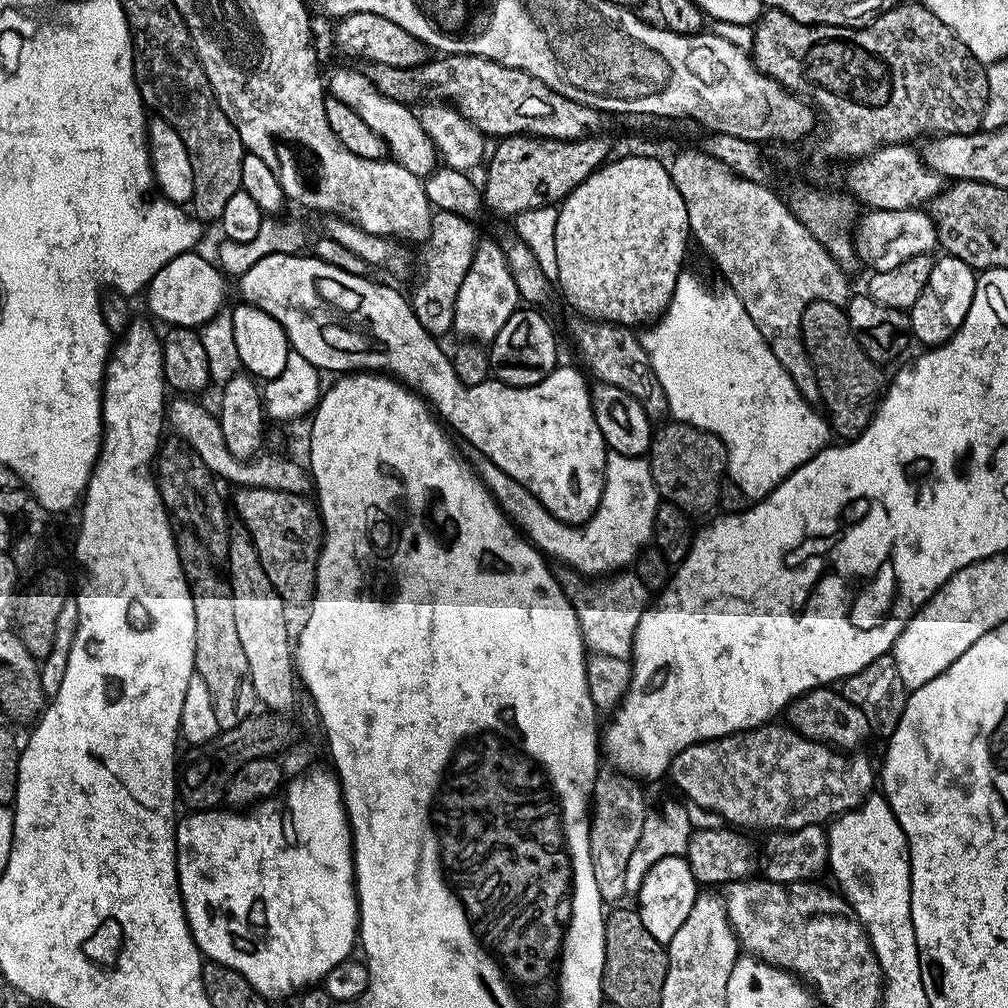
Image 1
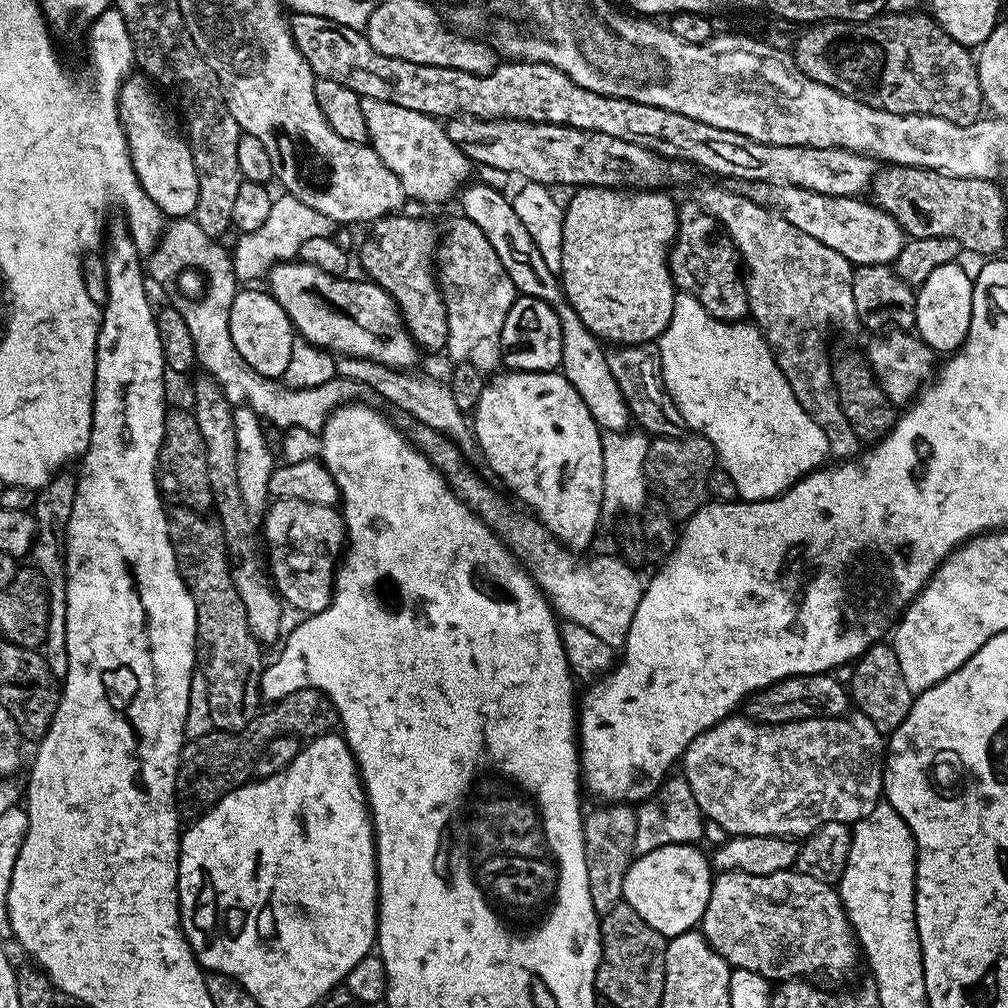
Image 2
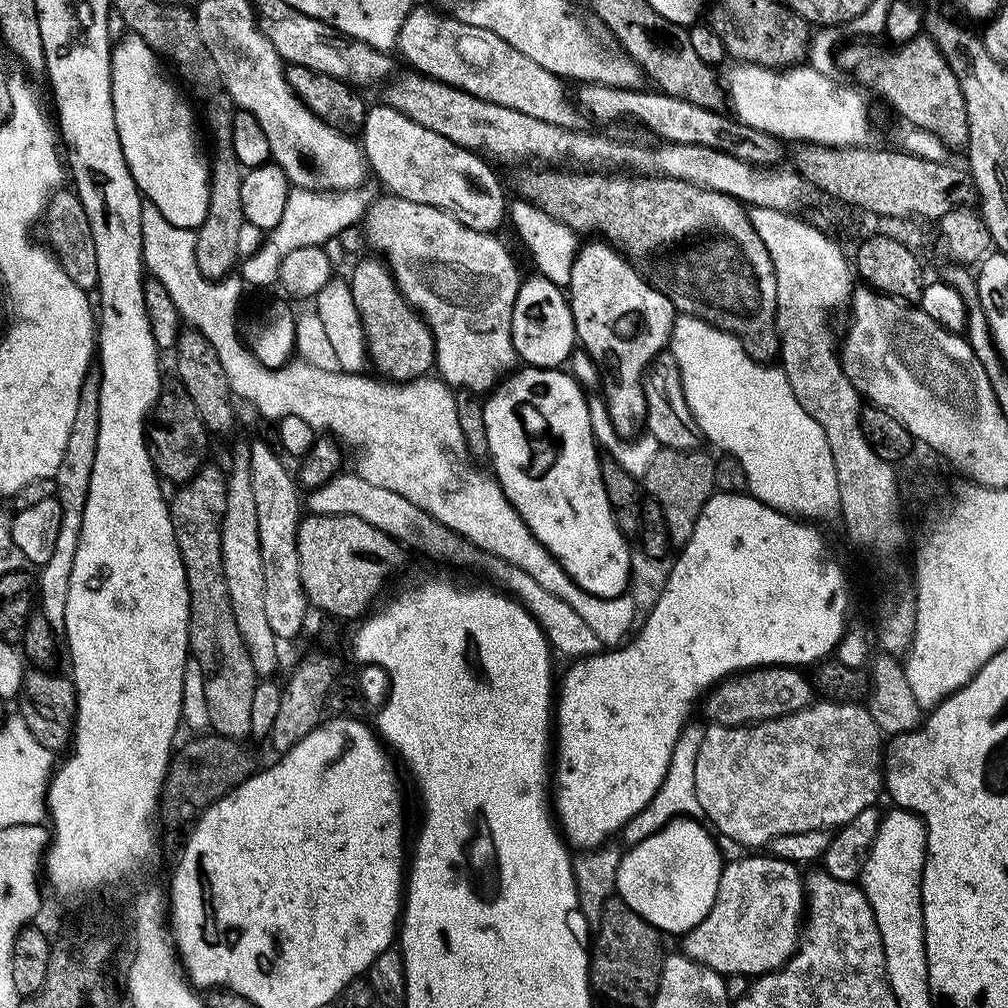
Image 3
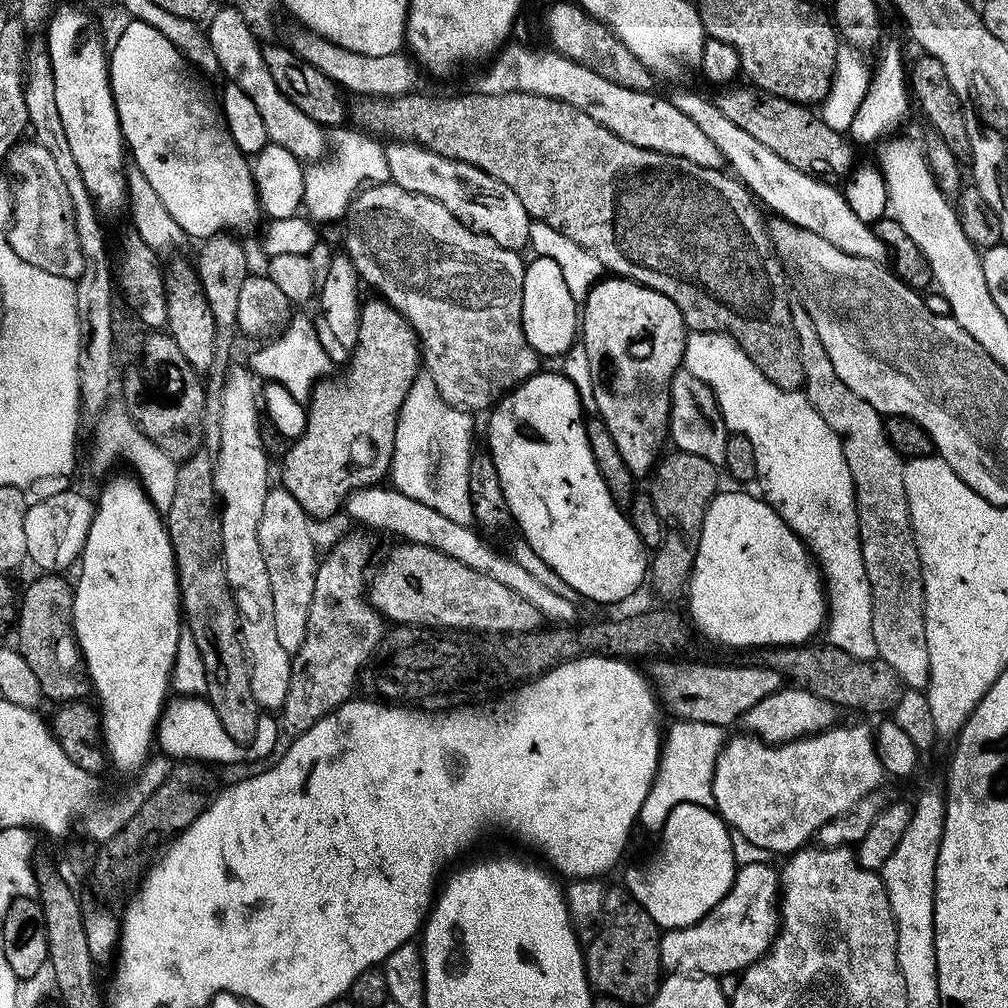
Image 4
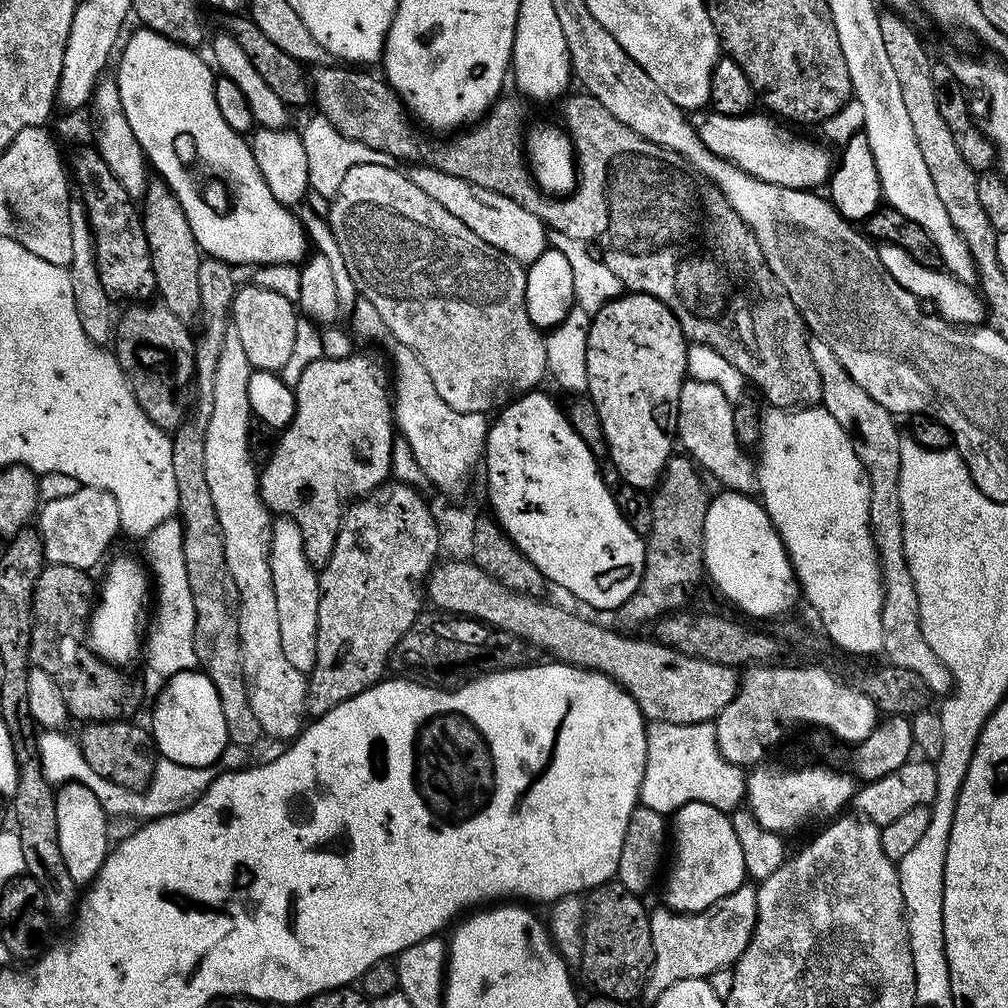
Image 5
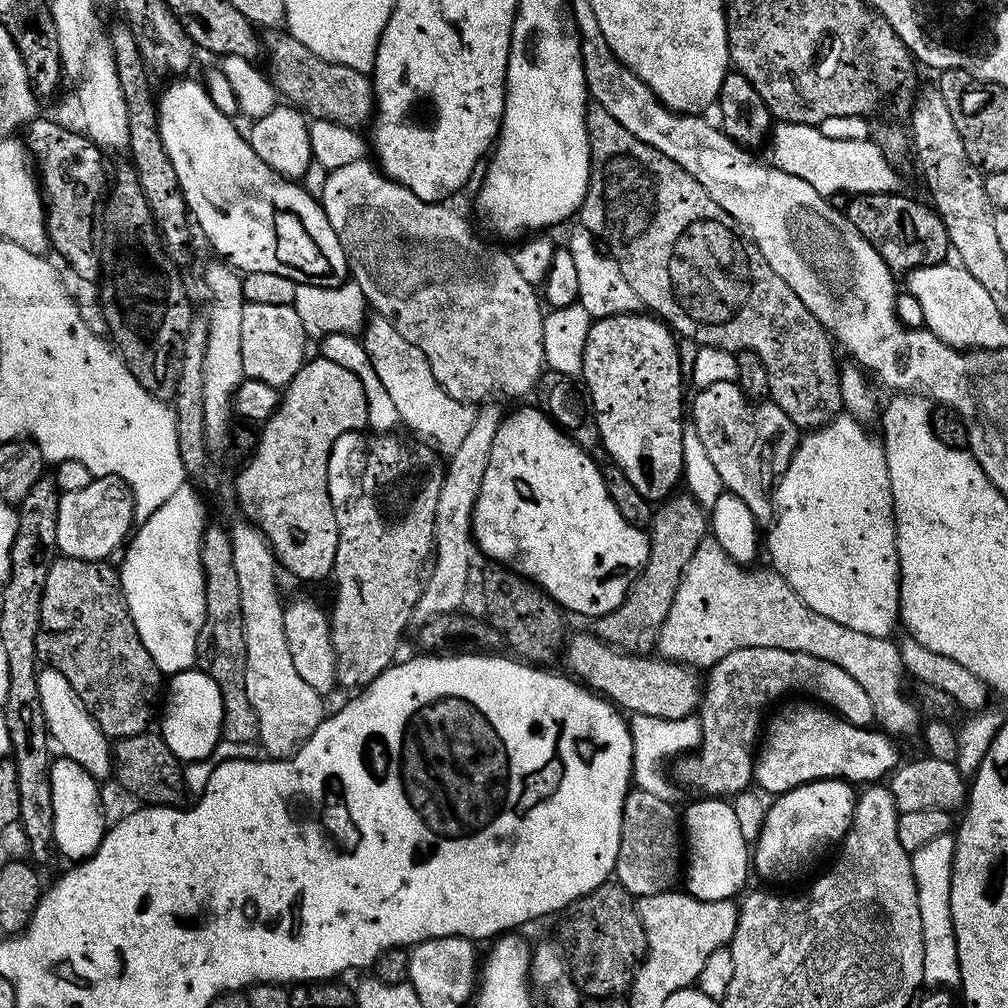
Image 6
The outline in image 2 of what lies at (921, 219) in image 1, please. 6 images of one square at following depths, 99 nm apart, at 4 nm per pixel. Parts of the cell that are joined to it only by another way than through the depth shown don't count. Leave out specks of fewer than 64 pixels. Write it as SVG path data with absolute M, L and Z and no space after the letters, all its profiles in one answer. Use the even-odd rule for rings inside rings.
M741 180L738 191L760 207L775 212L778 218L798 226L802 234L818 238L822 246L830 246L853 266L861 264L891 265L906 243L906 233L893 216L864 198L827 196L814 190L802 190L789 184L771 184L757 180Z

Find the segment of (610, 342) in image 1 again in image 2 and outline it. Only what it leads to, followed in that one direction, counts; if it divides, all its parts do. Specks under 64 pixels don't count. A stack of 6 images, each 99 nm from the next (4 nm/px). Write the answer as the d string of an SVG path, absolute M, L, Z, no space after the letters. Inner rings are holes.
M630 344L609 347L607 354L610 374L614 374L614 382L618 382L626 398L633 421L653 437L681 435L685 422L682 414L678 414L678 406L674 406L664 385L664 375L660 372L659 351L652 344Z

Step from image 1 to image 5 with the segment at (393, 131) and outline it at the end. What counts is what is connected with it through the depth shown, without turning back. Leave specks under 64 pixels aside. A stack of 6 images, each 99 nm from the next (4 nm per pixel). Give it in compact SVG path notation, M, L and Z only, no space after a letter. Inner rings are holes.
M418 164L411 168L414 169L409 169L408 175L423 193L429 194L439 205L445 206L450 214L454 214L454 218L458 218L458 222L470 226L470 230L474 230L474 234L478 234L482 242L490 242L490 246L502 250L502 254L529 266L549 247L549 229L534 214L530 214L530 210L519 206L513 199L465 179L446 175L444 171L428 165Z

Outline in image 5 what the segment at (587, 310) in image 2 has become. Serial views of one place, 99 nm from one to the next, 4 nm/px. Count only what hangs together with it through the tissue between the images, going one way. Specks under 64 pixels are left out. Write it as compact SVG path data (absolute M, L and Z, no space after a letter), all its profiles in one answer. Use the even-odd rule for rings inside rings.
M628 292L619 296L618 299L611 300L606 306L602 306L602 310L598 310L591 317L589 338L586 339L586 374L589 378L586 392L587 395L591 396L594 406L598 406L598 418L602 418L602 430L606 434L606 442L608 443L608 456L614 462L621 481L625 484L645 490L655 489L660 482L660 475L664 473L666 462L674 454L674 424L672 419L678 414L678 394L689 375L687 364L689 347L690 341L684 337L682 326L678 326L678 318L674 318L672 311L662 302L658 302L658 298L645 292Z

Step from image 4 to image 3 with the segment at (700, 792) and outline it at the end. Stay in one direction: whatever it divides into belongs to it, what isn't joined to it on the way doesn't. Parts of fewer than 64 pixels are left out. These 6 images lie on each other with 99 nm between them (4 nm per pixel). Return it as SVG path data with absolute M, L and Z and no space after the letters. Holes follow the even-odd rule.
M695 722L689 723L680 731L680 737L674 746L674 754L670 758L670 766L666 770L666 778L662 786L658 786L658 794L654 794L652 801L638 815L630 818L630 822L622 829L625 845L631 846L650 838L650 834L662 830L669 822L677 818L703 817L702 802L698 802L698 790L694 784L695 762L703 737L704 728L696 725Z

